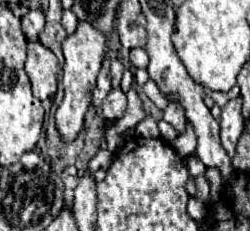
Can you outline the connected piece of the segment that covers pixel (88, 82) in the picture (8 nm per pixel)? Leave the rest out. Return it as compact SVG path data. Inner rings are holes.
M81 20L77 24L77 30L63 40L63 56L65 56L63 88L65 88L65 98L55 112L55 122L57 122L57 130L61 132L63 140L67 140L67 142L75 140L81 126L83 126L85 112L91 106L91 92L95 88L95 78L101 70L101 62L107 56L107 52L109 52L109 42L107 42L105 34L87 20Z

